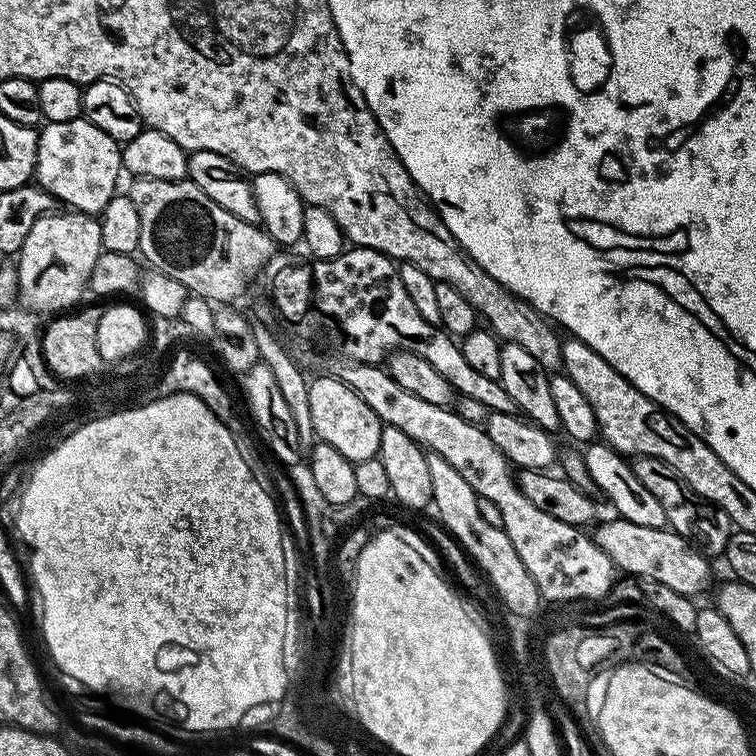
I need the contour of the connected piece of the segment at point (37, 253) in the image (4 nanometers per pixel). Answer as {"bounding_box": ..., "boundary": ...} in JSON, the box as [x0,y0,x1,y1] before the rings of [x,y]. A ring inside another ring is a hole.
{"bounding_box":[15,210,102,314],"boundary":[[[75,210],[53,211],[47,216],[38,218],[34,222],[34,227],[30,229],[30,234],[26,234],[26,242],[22,242],[15,261],[17,272],[17,290],[19,292],[19,303],[24,303],[32,312],[52,312],[48,314],[60,314],[65,310],[72,310],[81,303],[83,296],[86,296],[88,279],[94,270],[94,262],[98,262],[102,251],[100,243],[102,234],[100,233],[100,221],[95,215],[87,212],[77,212]]]}

